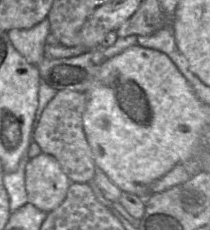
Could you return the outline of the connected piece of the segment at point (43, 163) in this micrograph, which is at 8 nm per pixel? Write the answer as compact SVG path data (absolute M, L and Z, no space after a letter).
M46 153L28 160L25 187L28 202L47 213L65 200L71 181L58 160Z

